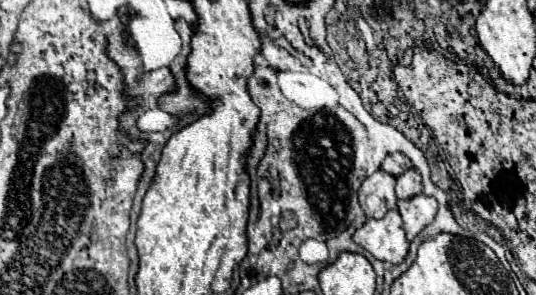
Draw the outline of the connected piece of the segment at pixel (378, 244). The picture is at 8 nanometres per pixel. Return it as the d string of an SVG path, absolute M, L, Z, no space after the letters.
M390 210L382 220L368 218L362 228L354 232L354 242L368 250L376 260L400 264L408 254L408 240L404 238L402 216Z

